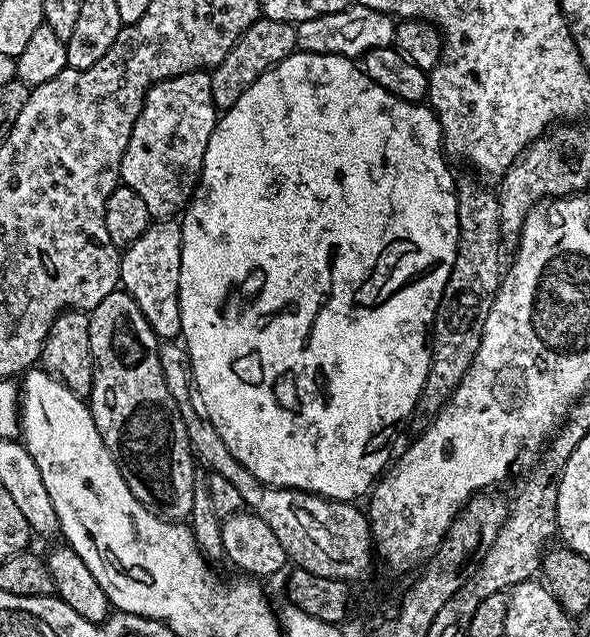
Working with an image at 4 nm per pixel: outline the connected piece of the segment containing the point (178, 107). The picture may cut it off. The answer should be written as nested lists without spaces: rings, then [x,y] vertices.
[[[208,71],[178,74],[149,88],[133,124],[119,172],[122,185],[133,188],[145,200],[152,219],[174,219],[190,202],[199,185],[205,148],[209,148],[209,136],[213,136],[216,121]]]

